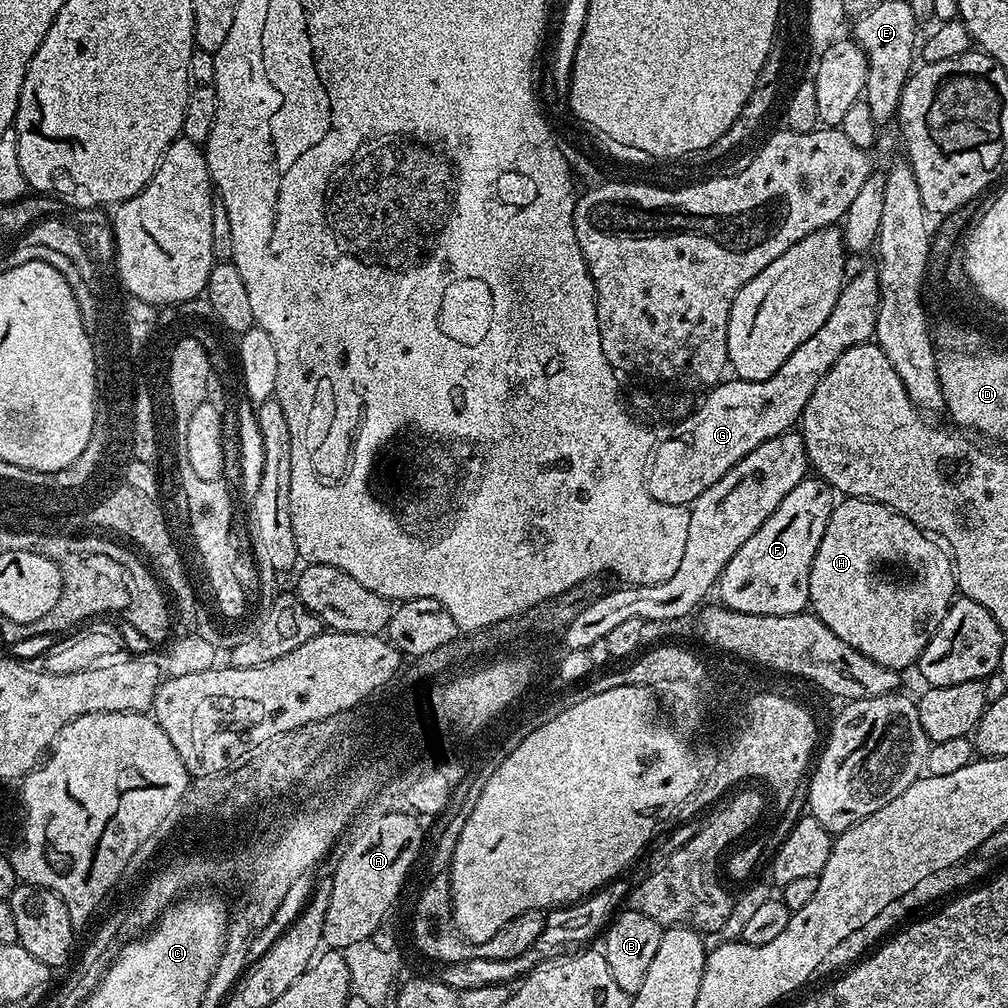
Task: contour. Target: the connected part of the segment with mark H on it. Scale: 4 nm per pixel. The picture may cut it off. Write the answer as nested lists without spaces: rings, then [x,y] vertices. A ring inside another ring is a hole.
[[[841,499],[832,509],[826,534],[822,534],[822,542],[814,554],[808,591],[811,611],[826,622],[842,642],[854,646],[854,650],[866,654],[866,658],[881,668],[905,670],[911,664],[913,667],[942,618],[946,618],[958,592],[949,553],[931,539],[935,540],[925,529],[876,500]]]

